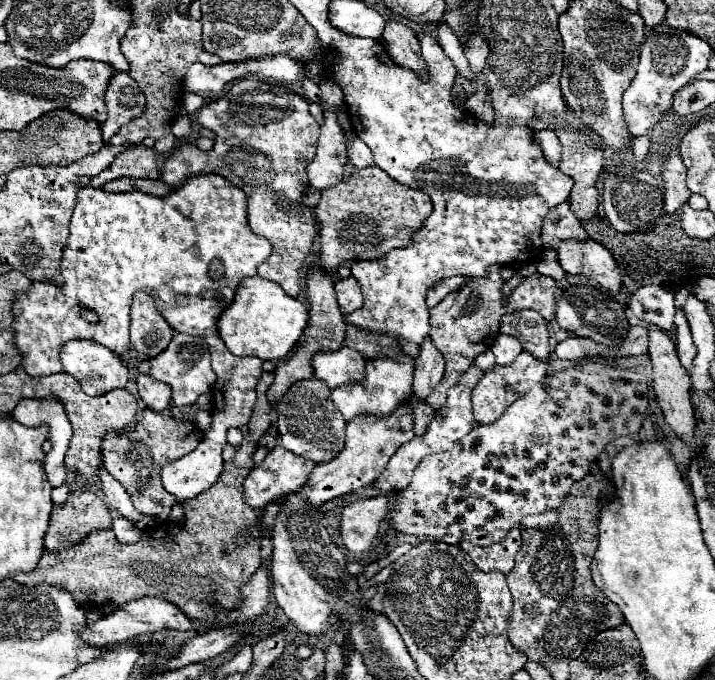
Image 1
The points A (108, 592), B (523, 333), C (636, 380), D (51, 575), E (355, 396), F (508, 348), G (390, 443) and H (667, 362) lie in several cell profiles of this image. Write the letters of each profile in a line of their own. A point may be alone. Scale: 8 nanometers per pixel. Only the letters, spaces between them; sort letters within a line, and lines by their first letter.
A D
B
C
E
F
G
H

